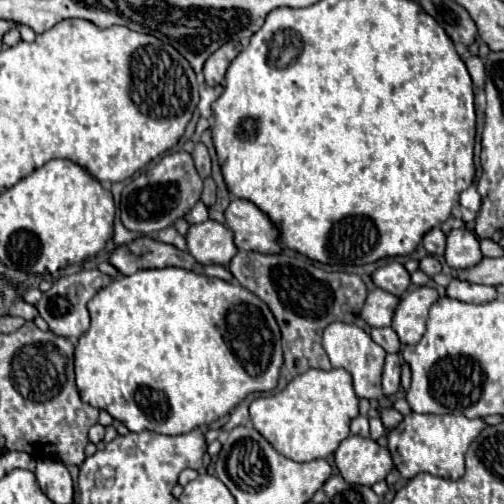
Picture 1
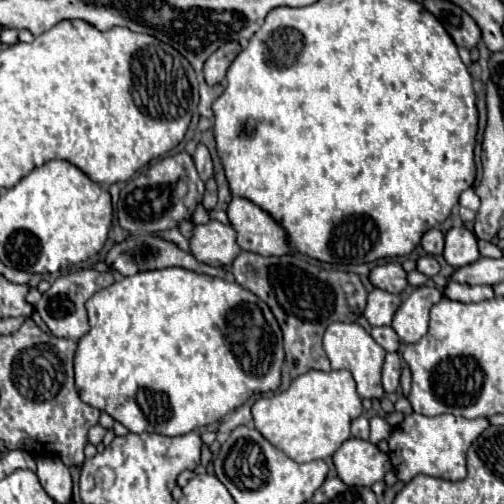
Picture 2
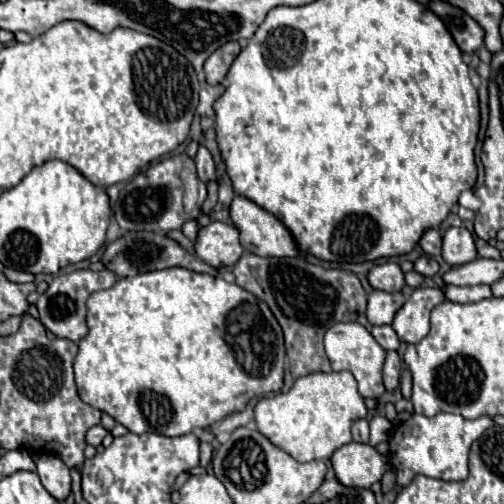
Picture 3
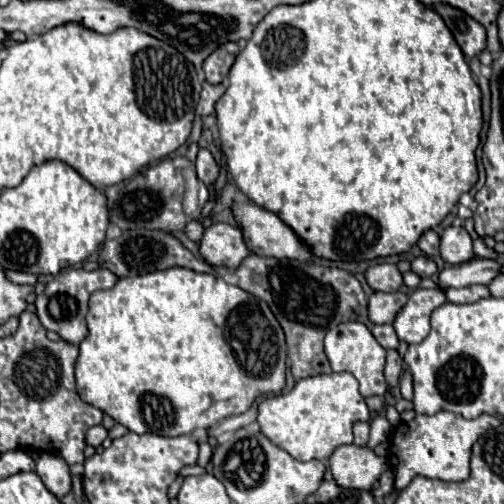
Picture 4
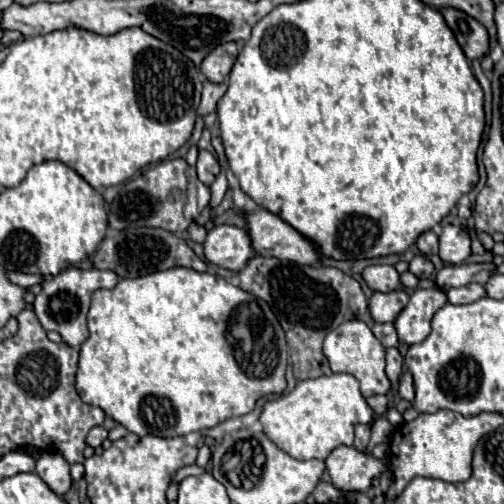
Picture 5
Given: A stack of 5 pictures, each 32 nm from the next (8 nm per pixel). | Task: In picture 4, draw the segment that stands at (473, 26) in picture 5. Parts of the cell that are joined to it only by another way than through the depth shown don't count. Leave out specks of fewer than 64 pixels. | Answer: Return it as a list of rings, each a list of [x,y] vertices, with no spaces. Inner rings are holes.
[[[434,4],[432,10],[442,16],[446,26],[450,28],[452,36],[456,38],[458,46],[462,48],[462,52],[468,58],[478,56],[486,48],[486,30],[466,12],[458,10],[454,6],[448,6],[448,4]]]

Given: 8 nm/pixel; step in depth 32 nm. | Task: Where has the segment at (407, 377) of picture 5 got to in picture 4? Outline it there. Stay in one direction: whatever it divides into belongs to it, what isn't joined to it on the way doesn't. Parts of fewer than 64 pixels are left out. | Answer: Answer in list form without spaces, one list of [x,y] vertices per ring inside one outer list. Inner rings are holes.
[[[404,370],[400,376],[400,392],[406,400],[412,398],[412,374],[408,370]]]

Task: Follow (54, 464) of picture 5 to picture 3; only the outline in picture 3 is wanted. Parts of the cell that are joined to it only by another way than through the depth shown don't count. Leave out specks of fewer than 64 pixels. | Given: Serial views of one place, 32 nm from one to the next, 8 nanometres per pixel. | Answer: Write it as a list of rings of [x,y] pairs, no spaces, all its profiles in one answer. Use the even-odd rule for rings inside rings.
[[[40,456],[38,458],[38,476],[42,486],[52,494],[58,502],[68,498],[70,494],[70,470],[58,456]]]

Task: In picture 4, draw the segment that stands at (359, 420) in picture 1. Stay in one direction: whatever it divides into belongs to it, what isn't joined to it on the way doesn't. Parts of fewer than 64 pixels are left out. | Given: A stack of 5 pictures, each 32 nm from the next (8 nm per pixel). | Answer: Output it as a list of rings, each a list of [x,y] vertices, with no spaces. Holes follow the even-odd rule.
[[[356,422],[354,424],[354,442],[360,446],[368,444],[368,422]]]

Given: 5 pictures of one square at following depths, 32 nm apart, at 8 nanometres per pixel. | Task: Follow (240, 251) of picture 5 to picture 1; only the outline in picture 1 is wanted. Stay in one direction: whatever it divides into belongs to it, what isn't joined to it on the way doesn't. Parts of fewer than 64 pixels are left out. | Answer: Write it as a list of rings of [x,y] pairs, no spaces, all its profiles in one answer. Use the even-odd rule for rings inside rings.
[[[214,220],[192,224],[186,232],[186,244],[188,244],[188,252],[200,264],[226,266],[236,254],[232,232],[228,232],[224,224]]]

